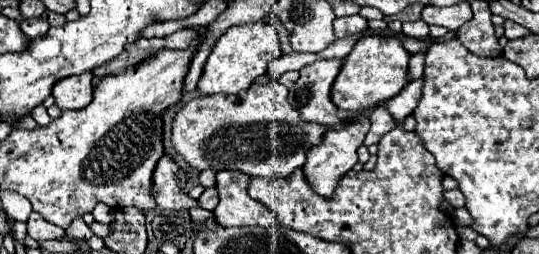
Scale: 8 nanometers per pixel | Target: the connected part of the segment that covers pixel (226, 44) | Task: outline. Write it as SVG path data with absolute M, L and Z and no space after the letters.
M264 21L250 23L250 25L238 25L230 27L226 33L218 37L218 41L212 47L212 53L208 55L208 61L204 65L202 77L198 81L198 91L202 95L214 95L214 93L240 93L248 89L258 75L262 75L268 65L282 55L280 39L272 25L266 25Z

